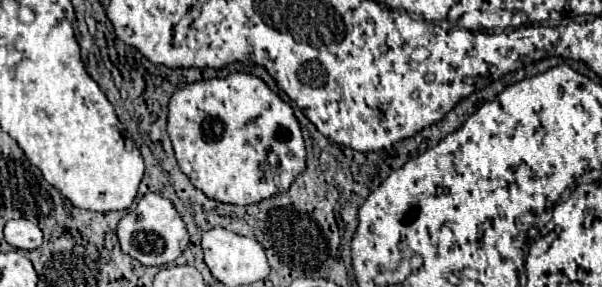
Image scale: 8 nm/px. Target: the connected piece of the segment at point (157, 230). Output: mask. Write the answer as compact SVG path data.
M144 194L136 208L130 210L120 222L118 222L118 240L122 246L122 252L132 256L144 266L164 266L172 264L188 246L188 230L182 220L182 216L176 212L174 204L160 196L160 194Z

